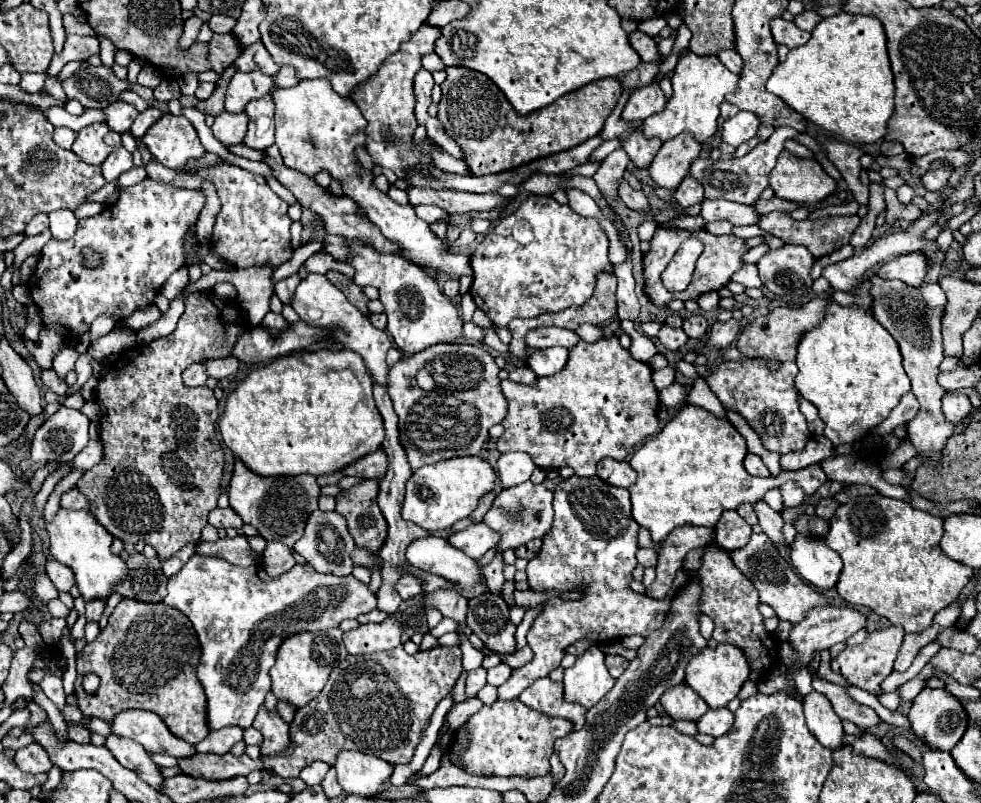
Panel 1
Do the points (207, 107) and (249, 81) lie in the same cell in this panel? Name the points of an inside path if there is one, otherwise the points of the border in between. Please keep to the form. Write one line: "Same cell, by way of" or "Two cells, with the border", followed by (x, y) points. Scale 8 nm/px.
Two cells, with the border (224, 111), (226, 91), (229, 87), (229, 82), (238, 71)

